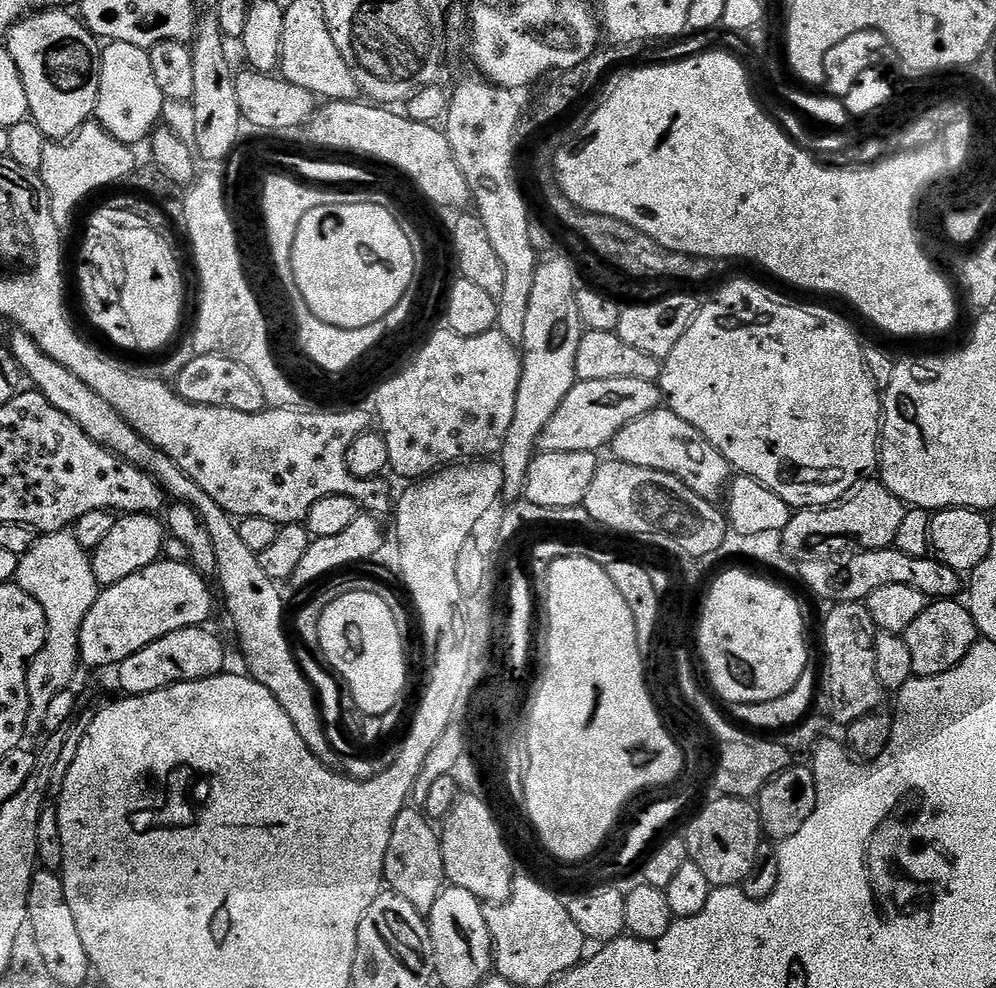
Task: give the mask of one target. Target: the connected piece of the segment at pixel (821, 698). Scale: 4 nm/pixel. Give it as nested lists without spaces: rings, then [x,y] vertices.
[[[833,603],[824,620],[824,665],[818,668],[818,687],[814,697],[818,708],[834,724],[853,724],[858,718],[877,711],[886,699],[874,667],[874,638],[878,631],[863,603]]]

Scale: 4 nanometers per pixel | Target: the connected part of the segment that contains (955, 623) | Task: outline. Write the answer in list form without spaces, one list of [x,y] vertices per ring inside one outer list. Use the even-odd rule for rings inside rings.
[[[936,598],[925,603],[922,614],[910,622],[902,635],[910,650],[910,659],[914,662],[913,677],[937,676],[946,674],[946,670],[954,670],[954,666],[966,658],[978,639],[976,623],[967,603],[956,598]]]

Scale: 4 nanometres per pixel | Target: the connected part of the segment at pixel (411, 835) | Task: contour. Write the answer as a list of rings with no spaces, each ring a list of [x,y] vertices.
[[[405,806],[394,822],[384,863],[385,885],[406,898],[406,902],[410,902],[414,910],[425,914],[432,909],[434,902],[438,902],[438,894],[442,894],[446,887],[440,832],[432,829],[432,826],[433,821],[419,807]]]

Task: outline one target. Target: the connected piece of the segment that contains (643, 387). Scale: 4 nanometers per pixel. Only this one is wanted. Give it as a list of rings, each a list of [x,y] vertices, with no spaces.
[[[605,378],[599,382],[586,382],[577,380],[576,385],[562,398],[562,406],[554,410],[554,418],[546,422],[546,428],[540,435],[538,445],[540,452],[595,452],[599,453],[600,448],[607,449],[612,439],[634,418],[642,418],[650,410],[661,407],[662,397],[660,385],[657,382],[645,382],[642,378]]]

